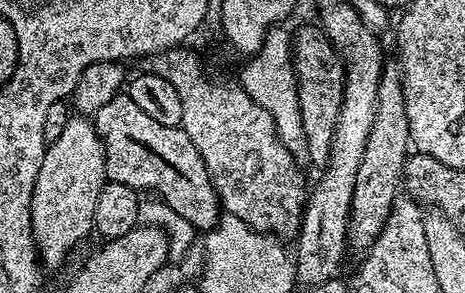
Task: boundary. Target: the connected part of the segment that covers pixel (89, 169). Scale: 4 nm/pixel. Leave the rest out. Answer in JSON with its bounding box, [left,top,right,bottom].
[31,115,106,270]

